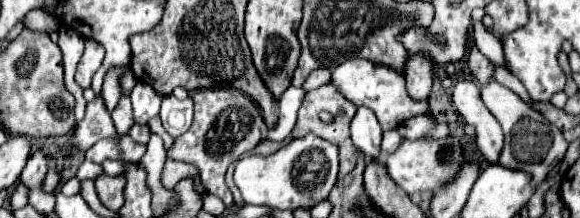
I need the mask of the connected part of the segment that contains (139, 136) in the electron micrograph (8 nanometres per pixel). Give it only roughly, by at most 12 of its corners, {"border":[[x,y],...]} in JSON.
{"border":[[134,125],[128,135],[142,145],[150,141],[148,125]]}

